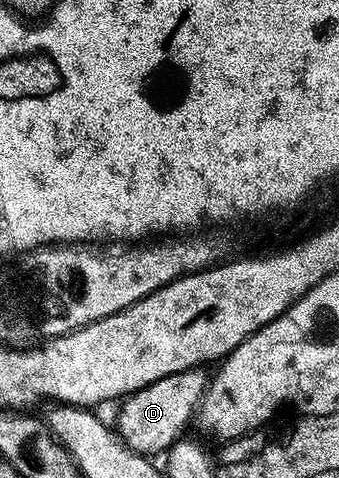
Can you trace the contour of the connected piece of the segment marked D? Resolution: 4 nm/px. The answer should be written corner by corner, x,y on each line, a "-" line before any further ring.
194,368
186,372
164,376
154,384
129,394
123,400
123,407
118,417
117,432
125,445
147,457
163,454
181,438
182,429
191,421
207,394
210,379
205,370

